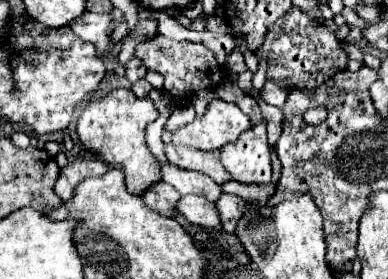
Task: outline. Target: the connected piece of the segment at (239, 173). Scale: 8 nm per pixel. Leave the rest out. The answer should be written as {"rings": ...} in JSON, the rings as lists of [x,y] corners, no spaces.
{"rings":[[[266,122],[252,126],[240,138],[222,150],[222,164],[236,182],[268,184],[270,182],[270,152],[266,140]]]}

